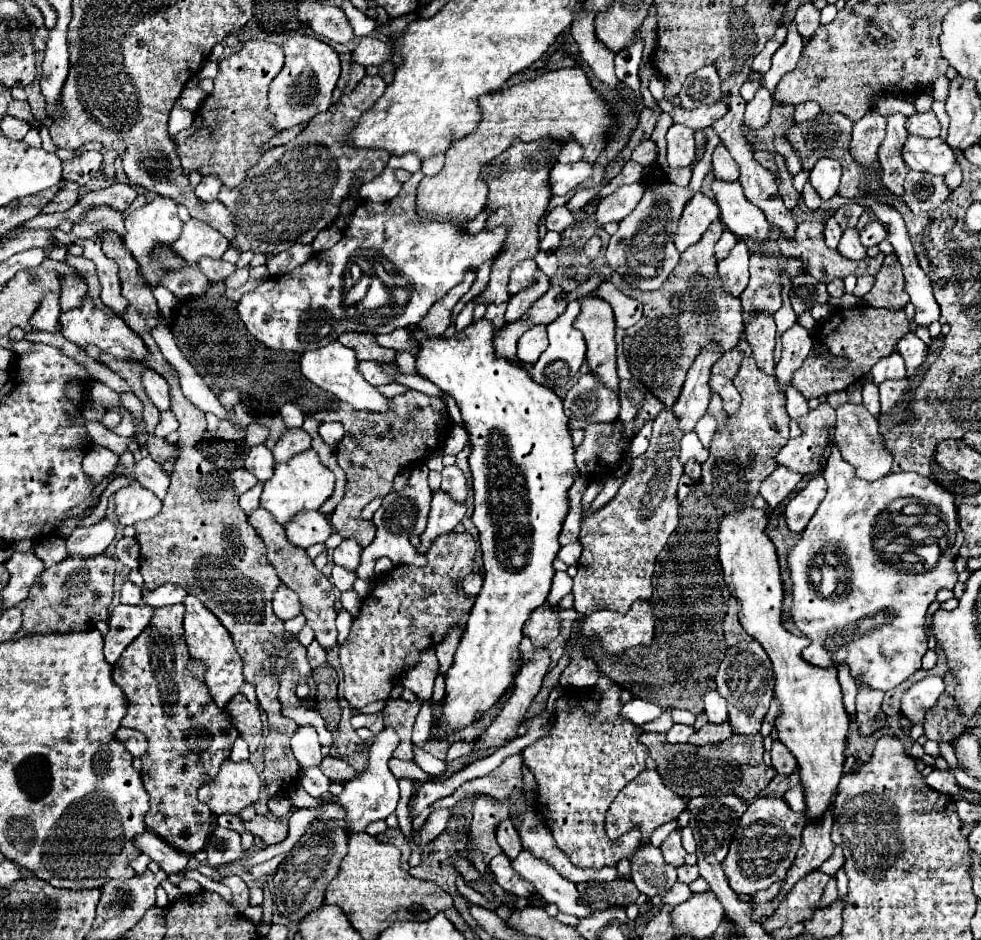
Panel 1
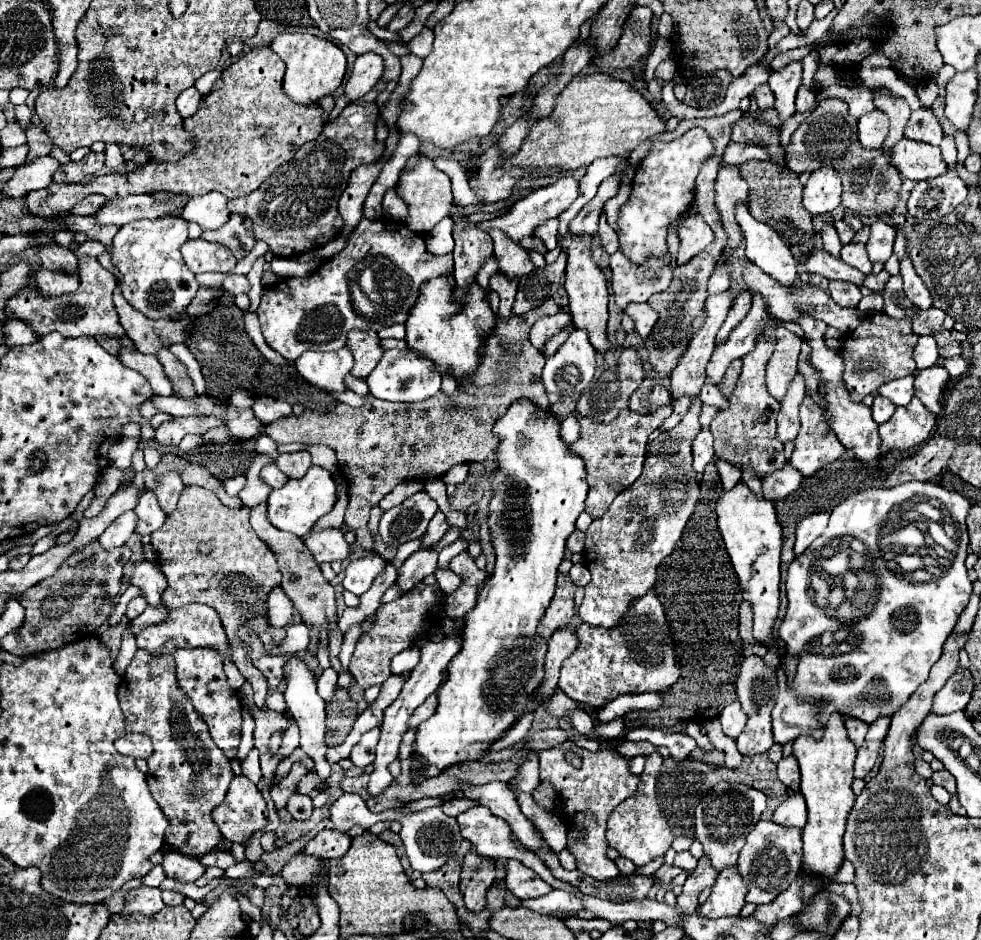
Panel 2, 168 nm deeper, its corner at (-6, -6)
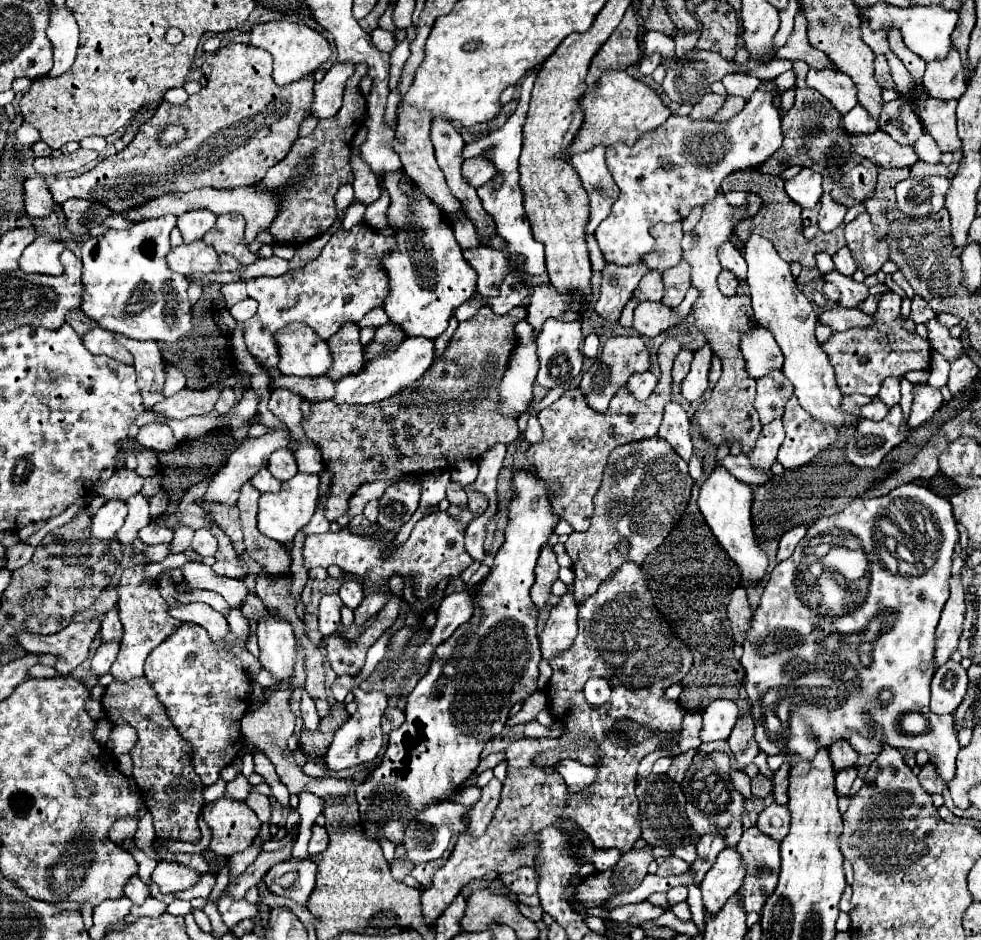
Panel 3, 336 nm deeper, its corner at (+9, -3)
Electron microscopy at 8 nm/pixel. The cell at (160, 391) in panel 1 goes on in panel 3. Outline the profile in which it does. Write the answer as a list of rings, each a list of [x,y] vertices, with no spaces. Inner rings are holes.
[[[100,327],[90,329],[90,331],[84,335],[82,341],[84,341],[86,349],[88,349],[90,353],[94,353],[94,355],[104,353],[104,355],[116,359],[116,361],[122,361],[122,363],[126,363],[126,365],[132,365],[132,355],[130,355],[122,345],[118,345],[116,339],[114,339],[114,335],[108,333],[106,329],[100,329]]]

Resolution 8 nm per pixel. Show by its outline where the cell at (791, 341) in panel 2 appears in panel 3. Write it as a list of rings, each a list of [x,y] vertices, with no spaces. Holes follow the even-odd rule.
[[[776,369],[776,373],[768,373],[768,377],[762,377],[760,381],[756,381],[754,407],[760,415],[762,425],[766,425],[774,417],[782,415],[784,405],[790,395],[792,395],[792,383],[784,377],[784,373],[780,369]]]

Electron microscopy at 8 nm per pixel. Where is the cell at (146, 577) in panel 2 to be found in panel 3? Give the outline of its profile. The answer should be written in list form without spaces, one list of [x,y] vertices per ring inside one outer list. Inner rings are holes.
[[[144,563],[130,565],[122,571],[120,583],[116,587],[118,591],[118,611],[120,611],[120,621],[123,626],[122,645],[116,661],[112,663],[110,673],[118,681],[128,681],[132,677],[140,677],[144,673],[144,661],[150,655],[154,647],[158,647],[164,639],[168,639],[180,625],[182,621],[174,619],[168,613],[168,605],[160,595],[160,585],[156,579],[146,579],[146,567]]]

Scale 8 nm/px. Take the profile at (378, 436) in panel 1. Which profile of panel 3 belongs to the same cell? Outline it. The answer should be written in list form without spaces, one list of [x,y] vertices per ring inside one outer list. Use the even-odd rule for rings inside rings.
[[[488,305],[482,307],[472,321],[458,325],[446,353],[434,359],[432,369],[428,369],[428,373],[424,373],[424,377],[416,381],[416,385],[404,389],[404,393],[398,393],[388,401],[372,405],[336,405],[336,401],[326,399],[312,403],[310,415],[302,419],[302,429],[306,439],[320,449],[324,467],[332,471],[332,487],[326,503],[328,521],[336,521],[338,517],[348,513],[348,499],[362,483],[378,479],[388,481],[400,475],[424,475],[432,469],[450,469],[458,459],[478,461],[496,443],[512,443],[518,437],[518,421],[508,421],[498,411],[498,385],[504,369],[508,367],[508,357],[516,347],[514,327],[524,317],[526,307],[516,307],[506,315],[492,313]]]

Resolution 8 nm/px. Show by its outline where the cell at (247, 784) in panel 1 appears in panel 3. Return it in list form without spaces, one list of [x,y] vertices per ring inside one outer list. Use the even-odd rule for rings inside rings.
[[[228,793],[206,805],[202,815],[212,829],[210,849],[222,857],[244,851],[260,829],[260,821],[246,801],[236,801]]]

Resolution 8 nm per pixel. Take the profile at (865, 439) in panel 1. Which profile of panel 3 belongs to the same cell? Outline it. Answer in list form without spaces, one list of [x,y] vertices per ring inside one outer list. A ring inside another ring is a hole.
[[[752,235],[746,241],[744,259],[748,263],[746,283],[750,285],[754,317],[760,325],[768,327],[780,345],[784,355],[782,371],[794,385],[794,395],[798,397],[800,405],[822,425],[832,425],[834,429],[856,425],[858,419],[852,413],[844,413],[842,409],[842,393],[836,383],[834,369],[822,345],[816,341],[816,309],[812,307],[810,299],[806,299],[798,289],[790,273],[790,265],[776,253],[776,247],[760,235]]]

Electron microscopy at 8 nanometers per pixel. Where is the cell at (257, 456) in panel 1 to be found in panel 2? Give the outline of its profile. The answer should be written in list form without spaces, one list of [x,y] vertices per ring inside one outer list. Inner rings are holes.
[[[271,464],[271,466],[267,466],[267,468],[263,468],[263,472],[261,472],[261,478],[271,486],[271,488],[281,488],[289,478],[275,466],[275,464]]]

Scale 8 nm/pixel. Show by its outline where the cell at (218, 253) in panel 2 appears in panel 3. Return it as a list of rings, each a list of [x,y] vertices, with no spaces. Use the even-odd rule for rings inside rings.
[[[194,241],[194,243],[182,243],[174,247],[168,257],[168,267],[176,273],[182,275],[192,275],[192,273],[210,273],[210,271],[220,271],[220,261],[218,253],[212,249],[212,245],[206,245],[204,241]]]

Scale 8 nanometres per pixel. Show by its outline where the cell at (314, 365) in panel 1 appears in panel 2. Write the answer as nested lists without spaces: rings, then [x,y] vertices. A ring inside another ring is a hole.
[[[341,348],[337,352],[315,352],[307,350],[295,360],[297,372],[315,384],[319,390],[341,394],[345,392],[343,378],[349,374],[353,364],[353,356],[347,348]]]

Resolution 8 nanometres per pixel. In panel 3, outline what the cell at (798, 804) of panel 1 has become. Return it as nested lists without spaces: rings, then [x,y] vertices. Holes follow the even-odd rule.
[[[768,805],[760,817],[758,817],[758,829],[770,837],[774,837],[776,841],[782,841],[788,835],[790,829],[790,813],[786,805]]]

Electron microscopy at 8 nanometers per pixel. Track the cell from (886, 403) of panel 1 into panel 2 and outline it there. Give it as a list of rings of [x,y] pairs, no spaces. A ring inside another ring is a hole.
[[[913,396],[911,404],[897,408],[895,414],[879,426],[881,436],[881,456],[891,450],[909,450],[913,446],[919,446],[927,440],[929,432],[935,426],[935,418],[923,402]]]

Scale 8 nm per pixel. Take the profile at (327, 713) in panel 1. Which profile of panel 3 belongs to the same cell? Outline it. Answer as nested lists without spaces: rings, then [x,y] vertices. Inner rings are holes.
[[[336,703],[330,707],[330,715],[322,717],[320,721],[320,727],[316,731],[308,731],[304,729],[300,733],[300,743],[304,747],[304,753],[310,755],[310,757],[318,757],[318,755],[324,755],[328,745],[332,743],[332,737],[334,737],[334,731],[348,719],[348,713],[344,709],[344,705]]]

